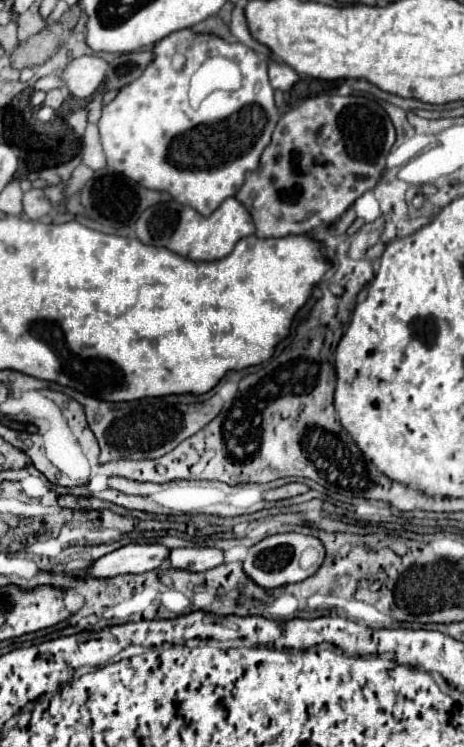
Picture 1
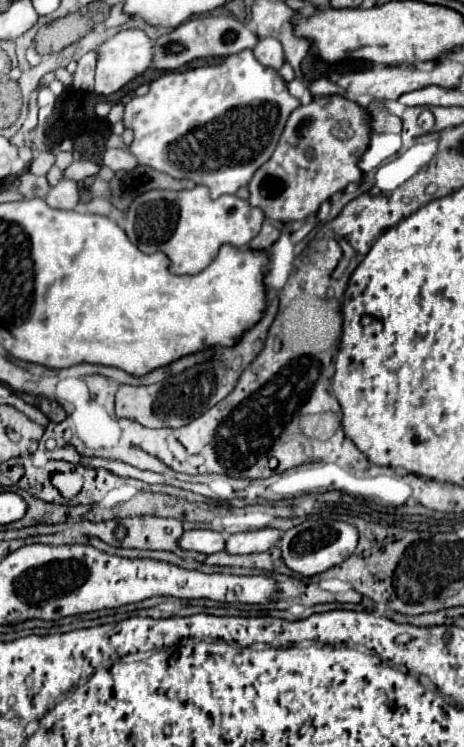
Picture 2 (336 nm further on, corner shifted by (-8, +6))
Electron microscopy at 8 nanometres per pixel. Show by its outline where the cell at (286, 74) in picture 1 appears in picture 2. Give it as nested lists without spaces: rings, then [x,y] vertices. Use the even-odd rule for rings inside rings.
[[[265,37],[259,39],[259,43],[253,49],[255,59],[265,65],[265,67],[273,67],[273,69],[281,69],[281,65],[285,63],[285,55],[281,49],[281,43],[273,37]]]

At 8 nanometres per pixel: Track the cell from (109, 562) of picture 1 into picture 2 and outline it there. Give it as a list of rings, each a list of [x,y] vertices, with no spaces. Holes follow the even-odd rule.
[[[187,531],[179,539],[179,545],[187,551],[199,551],[199,553],[219,553],[225,549],[225,537],[217,531]]]

